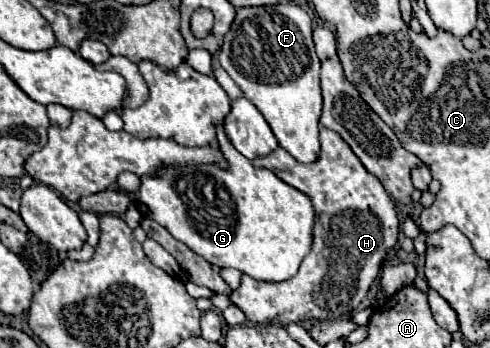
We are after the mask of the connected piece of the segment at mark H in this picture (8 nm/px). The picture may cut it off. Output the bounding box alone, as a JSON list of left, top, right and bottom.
[231,128,399,324]

